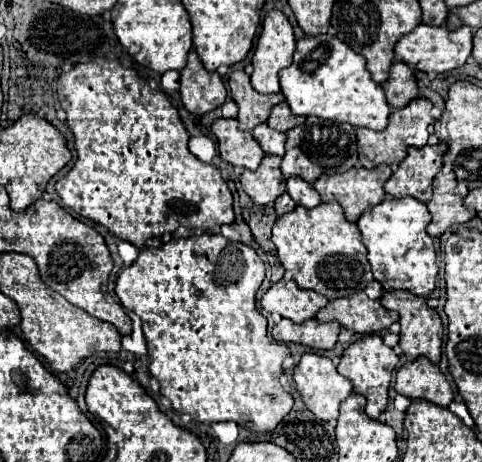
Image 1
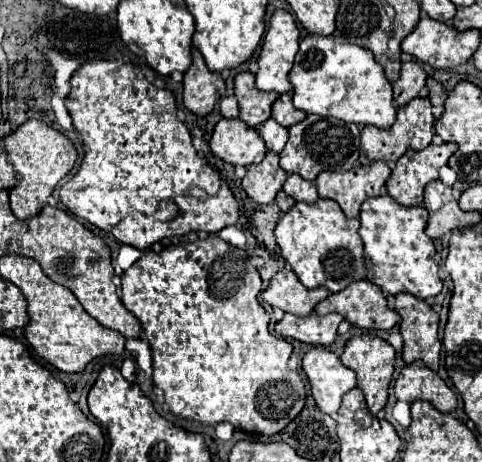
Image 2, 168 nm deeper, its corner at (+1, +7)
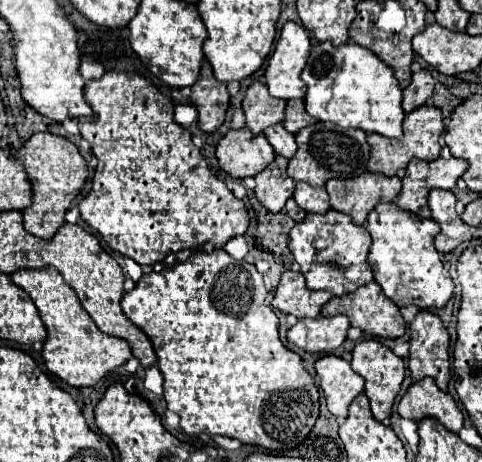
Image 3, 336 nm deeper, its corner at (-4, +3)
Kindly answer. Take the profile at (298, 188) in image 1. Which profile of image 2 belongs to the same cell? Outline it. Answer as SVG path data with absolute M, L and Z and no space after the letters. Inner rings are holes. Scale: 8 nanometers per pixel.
M295 173L287 177L287 181L285 181L285 185L283 185L283 191L285 191L289 197L293 197L295 201L303 201L303 203L313 203L313 201L319 199L315 183L313 183L313 181L309 183L307 179L297 177Z

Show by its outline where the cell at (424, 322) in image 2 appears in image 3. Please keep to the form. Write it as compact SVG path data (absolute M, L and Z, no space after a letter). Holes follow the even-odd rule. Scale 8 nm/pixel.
M420 311L410 323L410 357L408 369L412 381L432 377L442 391L448 391L450 381L450 335L440 317L430 311Z

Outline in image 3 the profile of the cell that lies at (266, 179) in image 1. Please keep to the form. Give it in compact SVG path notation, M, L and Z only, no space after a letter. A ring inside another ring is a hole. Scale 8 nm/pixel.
M276 157L262 173L258 173L256 179L256 197L258 201L270 209L272 213L280 213L286 205L286 201L294 193L294 181L286 175L288 159L286 157Z

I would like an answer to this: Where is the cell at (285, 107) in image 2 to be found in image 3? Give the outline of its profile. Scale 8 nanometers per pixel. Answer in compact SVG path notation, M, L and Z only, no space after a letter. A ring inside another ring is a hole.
M290 99L288 101L288 107L286 107L286 119L284 119L284 127L290 131L290 133L298 133L300 129L304 129L306 125L310 123L316 123L318 119L316 117L310 117L304 109L304 99Z

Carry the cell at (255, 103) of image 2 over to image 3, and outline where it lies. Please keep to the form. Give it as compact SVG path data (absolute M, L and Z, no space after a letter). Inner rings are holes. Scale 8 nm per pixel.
M254 81L246 91L242 109L246 115L246 127L254 135L260 135L266 127L284 121L286 101L272 97L264 83Z

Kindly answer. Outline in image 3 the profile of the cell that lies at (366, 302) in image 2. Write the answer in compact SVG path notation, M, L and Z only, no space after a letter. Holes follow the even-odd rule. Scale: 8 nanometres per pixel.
M370 281L368 285L358 287L354 293L348 293L348 295L342 295L342 297L332 297L322 307L322 315L324 317L346 315L350 319L352 327L360 327L364 333L384 337L384 339L396 339L396 337L402 337L406 333L406 323L400 315L400 309L382 293L380 285L374 283L374 281Z

